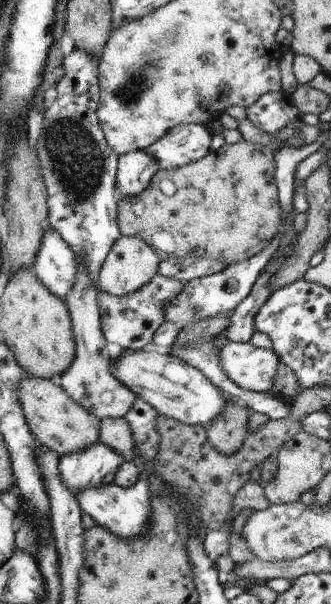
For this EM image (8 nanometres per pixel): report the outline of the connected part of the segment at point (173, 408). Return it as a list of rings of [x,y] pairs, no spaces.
[[[152,345],[138,350],[118,351],[110,361],[110,371],[116,381],[155,407],[157,412],[186,425],[209,425],[218,418],[224,403],[227,403],[216,385],[203,372],[171,353],[164,355],[154,351]]]

